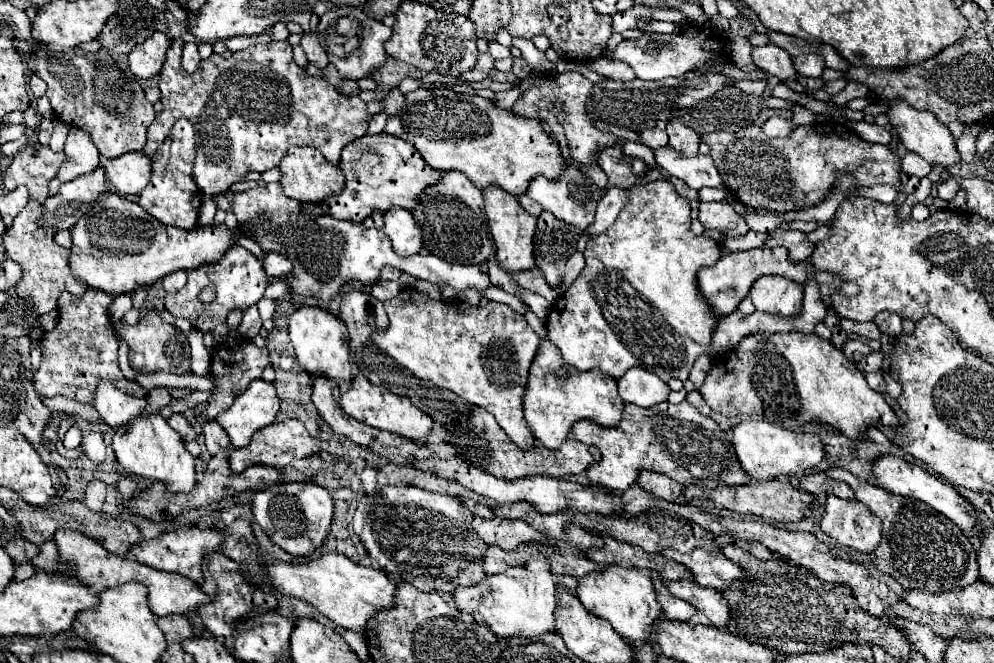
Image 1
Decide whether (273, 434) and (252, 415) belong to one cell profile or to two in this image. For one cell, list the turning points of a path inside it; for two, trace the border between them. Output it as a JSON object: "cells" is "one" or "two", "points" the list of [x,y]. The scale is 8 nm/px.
{"cells":"two","points":[[231,447],[246,447],[256,431],[264,429],[264,427],[272,425],[272,423],[277,421]]}

